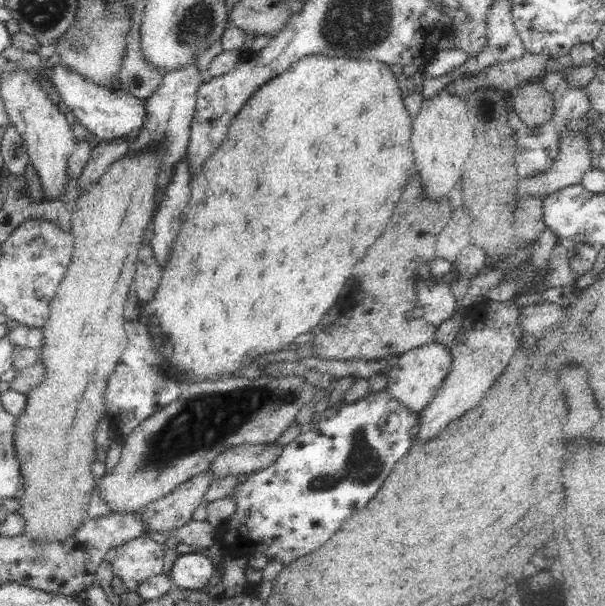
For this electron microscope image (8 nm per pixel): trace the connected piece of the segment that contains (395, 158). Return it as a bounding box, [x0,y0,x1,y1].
[141,55,414,381]

